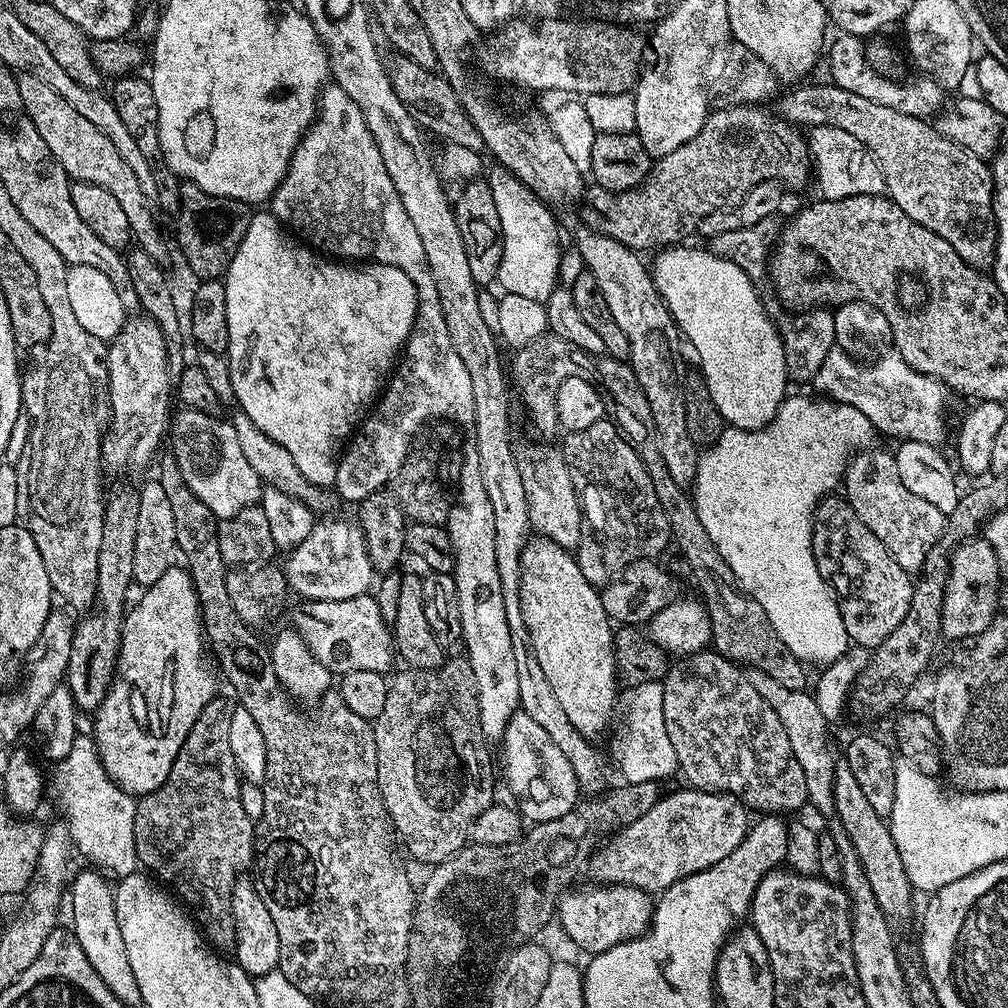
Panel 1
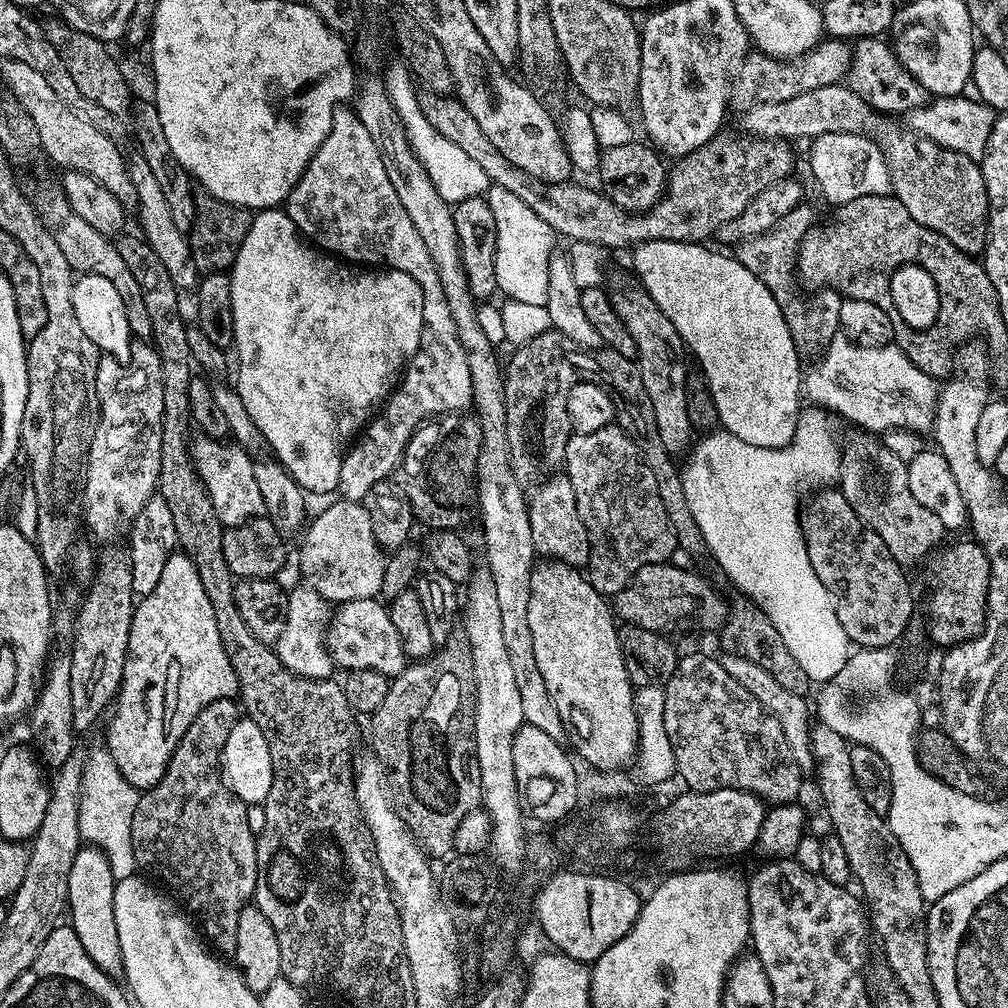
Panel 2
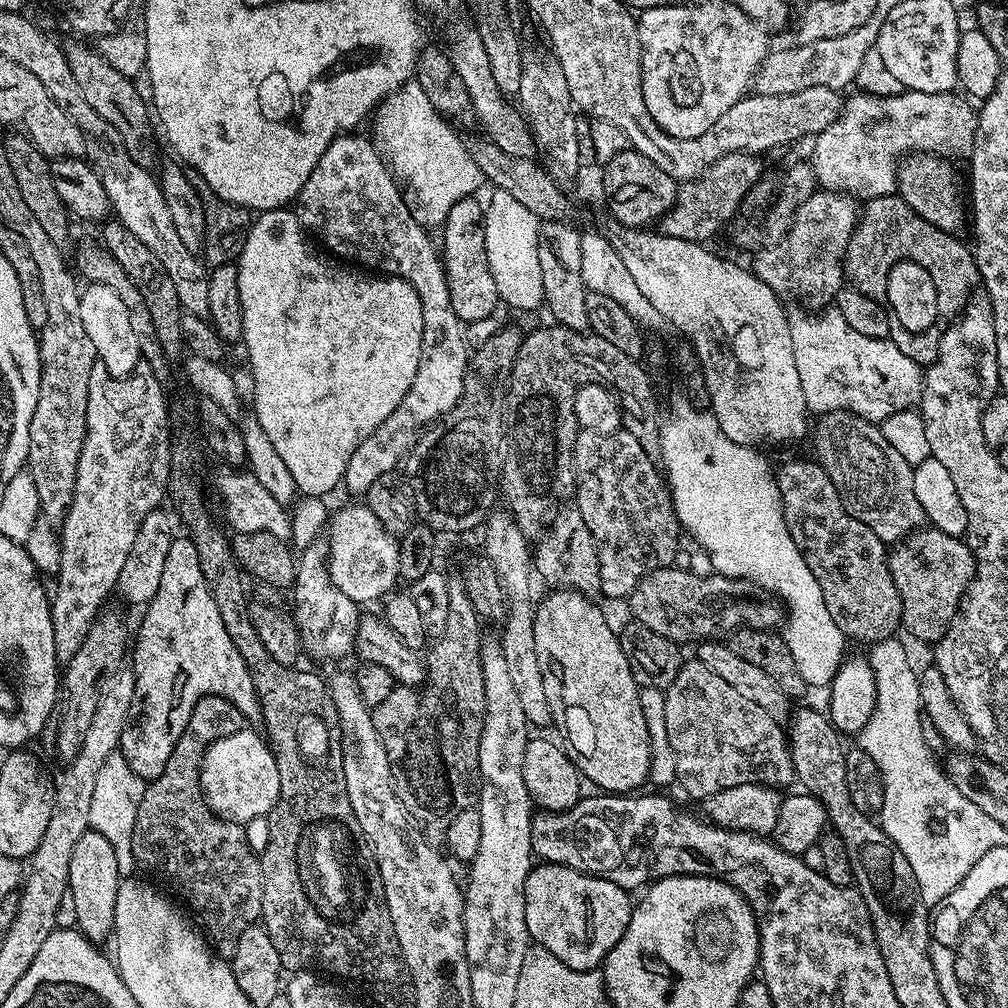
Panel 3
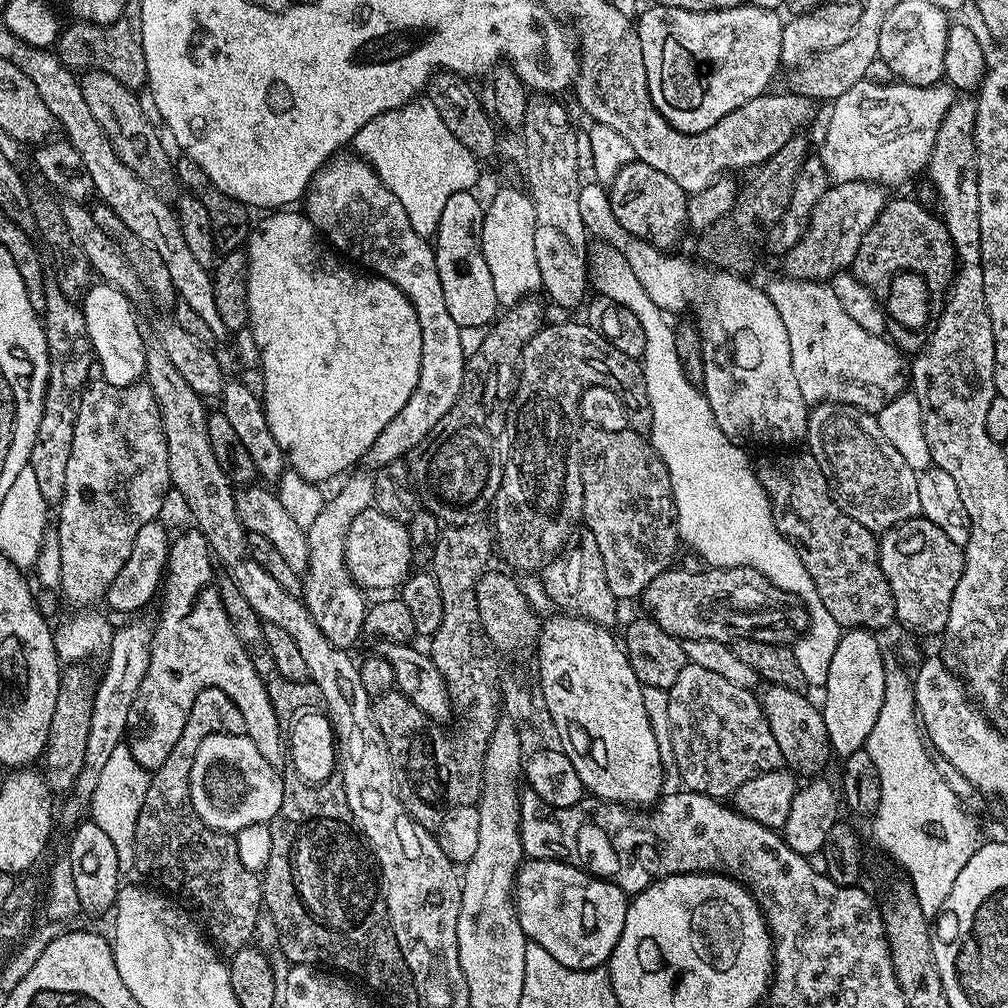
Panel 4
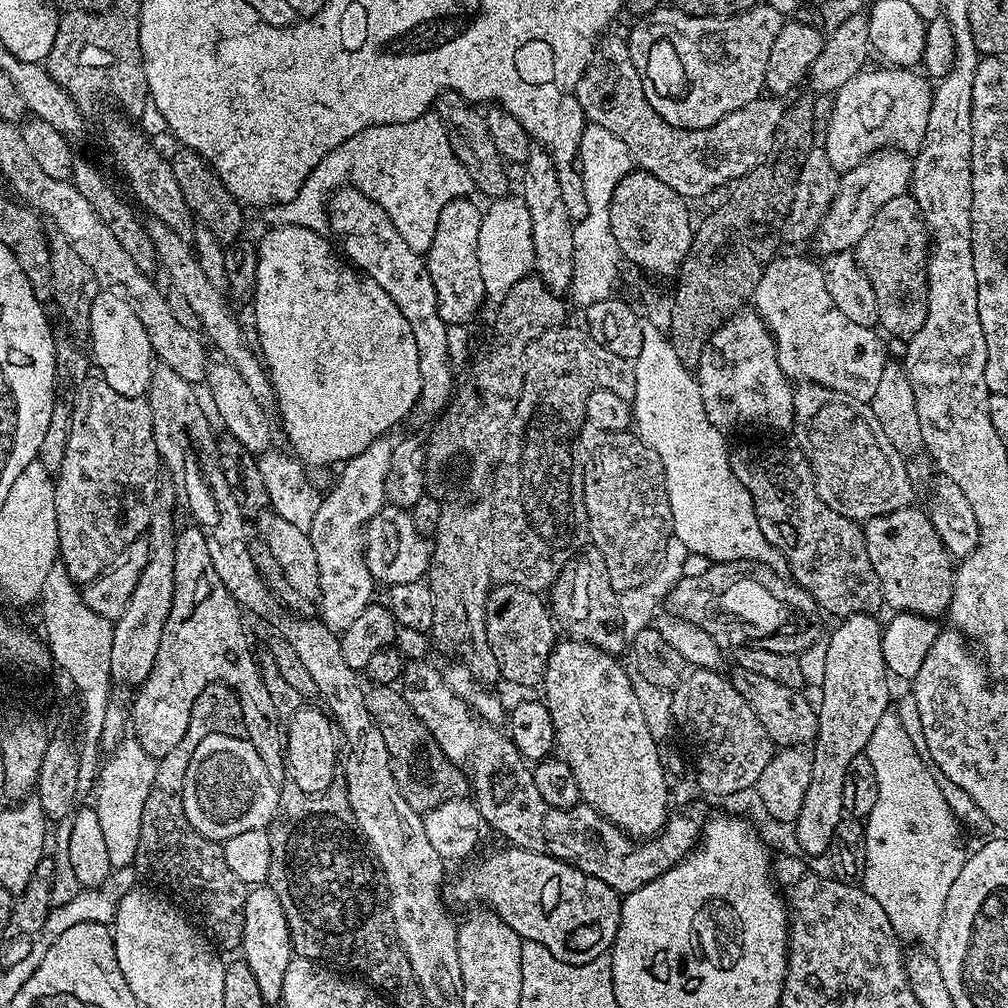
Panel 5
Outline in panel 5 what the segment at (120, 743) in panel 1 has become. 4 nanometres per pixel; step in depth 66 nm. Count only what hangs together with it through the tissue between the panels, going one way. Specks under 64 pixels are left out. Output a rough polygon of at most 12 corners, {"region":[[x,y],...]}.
{"region":[[198,526],[174,546],[174,598],[130,732],[170,754],[208,684],[286,780],[280,708]]}

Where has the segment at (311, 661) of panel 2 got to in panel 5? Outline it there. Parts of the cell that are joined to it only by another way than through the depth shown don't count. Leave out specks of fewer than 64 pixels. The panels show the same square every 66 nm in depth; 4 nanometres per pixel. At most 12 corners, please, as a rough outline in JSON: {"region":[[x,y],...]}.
{"region":[[392,445],[347,461],[310,517],[318,616],[337,634],[374,600],[362,533]]}

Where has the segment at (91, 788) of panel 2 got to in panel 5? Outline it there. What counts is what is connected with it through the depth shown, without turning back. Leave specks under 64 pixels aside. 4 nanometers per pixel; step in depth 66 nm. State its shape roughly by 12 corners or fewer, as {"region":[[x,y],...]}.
{"region":[[131,734],[99,765],[113,869],[135,865],[154,757]]}

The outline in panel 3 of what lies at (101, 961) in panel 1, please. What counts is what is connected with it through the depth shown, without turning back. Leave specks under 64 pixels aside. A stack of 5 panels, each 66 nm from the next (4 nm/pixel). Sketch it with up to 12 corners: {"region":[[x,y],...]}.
{"region":[[82,834],[67,895],[75,927],[97,946],[113,935],[121,879],[114,846]]}

